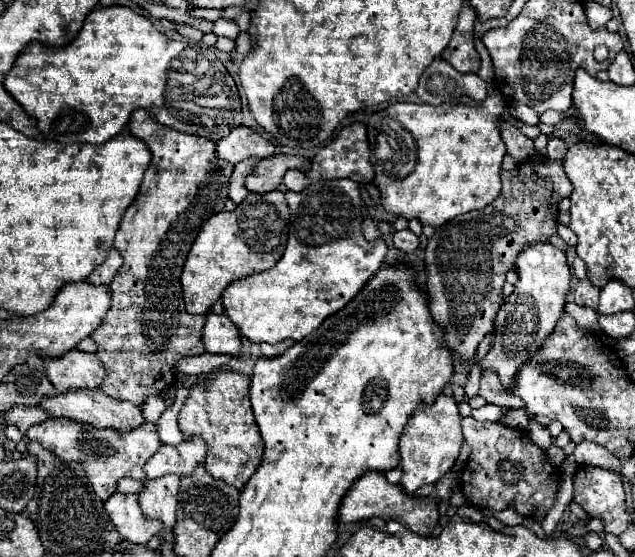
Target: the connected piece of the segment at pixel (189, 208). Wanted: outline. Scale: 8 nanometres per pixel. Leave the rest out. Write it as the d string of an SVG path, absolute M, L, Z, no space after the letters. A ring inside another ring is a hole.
M134 110L128 122L130 134L138 136L140 140L150 146L152 162L144 174L142 186L136 194L136 200L130 204L126 214L122 216L120 228L116 232L114 246L122 254L124 264L116 272L114 280L110 282L112 288L112 306L106 312L98 330L92 332L92 340L96 342L98 350L96 356L102 360L106 368L106 376L102 382L102 390L118 400L128 400L136 406L144 404L144 400L152 394L160 392L160 382L166 384L168 374L174 368L174 362L188 354L202 354L202 330L206 322L206 314L194 316L184 310L182 288L180 288L180 274L186 262L186 256L196 240L198 232L202 230L204 222L224 210L224 202L228 198L228 184L232 168L230 162L222 162L214 154L214 142L208 138L200 138L186 132L174 132L160 122L154 122L148 110Z

